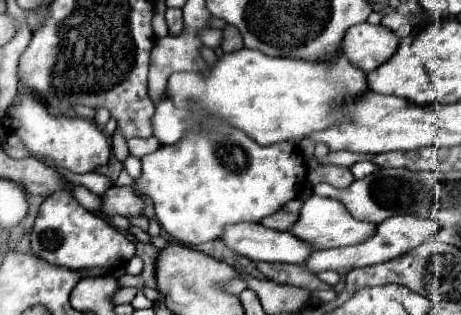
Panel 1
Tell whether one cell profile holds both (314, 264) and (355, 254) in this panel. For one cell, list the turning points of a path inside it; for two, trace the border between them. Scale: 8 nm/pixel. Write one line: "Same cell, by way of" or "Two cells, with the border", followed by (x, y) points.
Same cell, by way of (334, 259)

